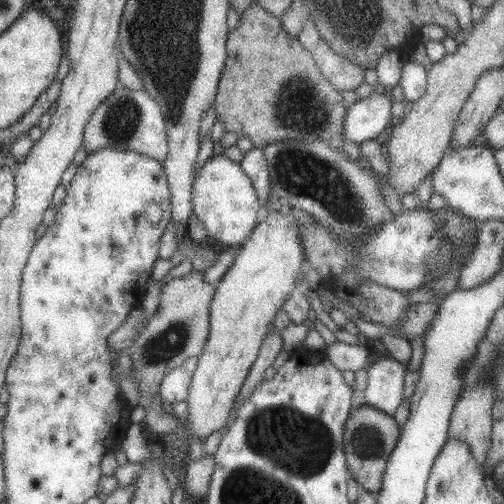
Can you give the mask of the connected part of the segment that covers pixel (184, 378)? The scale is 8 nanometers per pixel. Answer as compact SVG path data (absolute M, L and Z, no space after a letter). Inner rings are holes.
M197 357L185 359L179 366L169 369L160 380L158 395L165 404L183 402L187 398L187 388L197 364Z

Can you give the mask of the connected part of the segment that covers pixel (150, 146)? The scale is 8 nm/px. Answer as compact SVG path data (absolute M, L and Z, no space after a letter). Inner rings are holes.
M117 83L85 123L81 146L86 154L116 148L118 151L135 151L162 163L167 150L165 126L159 106L150 97L144 90L127 90Z

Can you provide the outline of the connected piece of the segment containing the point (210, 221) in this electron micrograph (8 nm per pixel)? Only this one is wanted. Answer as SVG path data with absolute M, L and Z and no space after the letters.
M224 155L207 159L191 184L191 212L201 222L206 236L229 247L240 247L257 224L257 210L261 204L249 177L237 163Z

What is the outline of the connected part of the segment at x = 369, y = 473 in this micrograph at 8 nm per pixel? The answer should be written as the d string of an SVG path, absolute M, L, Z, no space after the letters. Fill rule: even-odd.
M358 398L350 405L350 411L343 427L342 448L347 471L352 480L364 491L378 494L385 464L393 451L400 428L392 416L373 407L361 405Z

